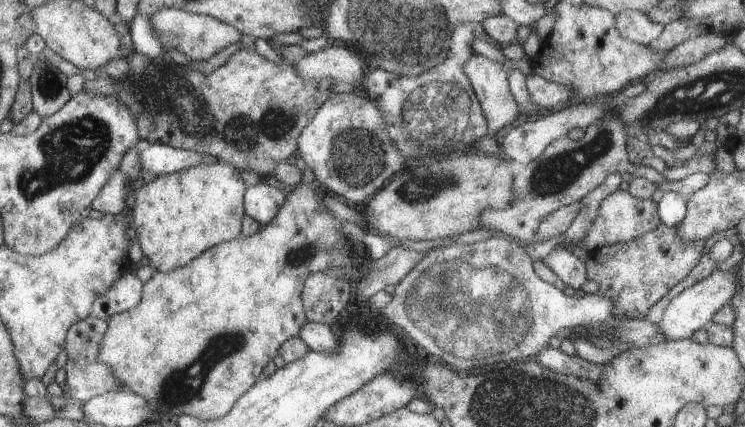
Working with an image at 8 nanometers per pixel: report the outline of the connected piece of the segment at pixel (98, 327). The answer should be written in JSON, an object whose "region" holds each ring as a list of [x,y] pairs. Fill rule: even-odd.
{"region":[[[88,316],[74,322],[66,336],[66,345],[64,346],[67,355],[64,365],[66,386],[69,396],[81,404],[101,393],[119,389],[112,370],[97,358],[98,348],[106,328],[106,319]]]}

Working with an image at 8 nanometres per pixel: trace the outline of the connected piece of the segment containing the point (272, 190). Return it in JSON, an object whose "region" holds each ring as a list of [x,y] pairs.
{"region":[[[257,183],[246,188],[242,205],[245,207],[246,216],[250,216],[263,226],[277,214],[285,197],[284,187],[276,183]]]}

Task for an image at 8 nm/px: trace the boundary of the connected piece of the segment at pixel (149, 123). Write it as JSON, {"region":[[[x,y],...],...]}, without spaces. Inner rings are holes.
{"region":[[[237,49],[231,53],[231,56],[229,56],[221,66],[218,66],[209,74],[201,74],[200,72],[189,70],[188,66],[176,66],[174,62],[166,63],[164,58],[165,55],[152,59],[147,55],[131,52],[129,58],[126,58],[131,70],[122,79],[110,80],[109,78],[98,78],[98,80],[88,80],[84,82],[83,90],[92,95],[109,95],[115,97],[120,103],[123,103],[130,110],[137,126],[140,128],[139,139],[147,141],[147,144],[163,143],[164,145],[169,145],[176,149],[189,149],[199,154],[208,154],[237,169],[257,169],[262,176],[267,176],[270,180],[272,179],[274,166],[278,165],[278,162],[287,160],[287,158],[291,156],[291,152],[293,152],[295,148],[298,148],[298,138],[301,136],[302,130],[306,128],[311,118],[314,117],[314,114],[321,108],[323,102],[330,96],[331,92],[329,88],[331,88],[331,85],[334,83],[328,78],[321,79],[320,81],[301,78],[301,75],[298,75],[294,69],[293,64],[288,63],[286,59],[282,59],[279,64],[273,64],[273,61],[269,62],[269,60],[265,60],[264,57],[251,50]],[[301,90],[303,90],[303,100],[291,100],[291,98],[295,98]]]}

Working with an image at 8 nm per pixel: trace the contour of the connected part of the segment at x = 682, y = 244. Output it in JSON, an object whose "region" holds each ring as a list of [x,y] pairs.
{"region":[[[659,223],[653,230],[639,235],[630,241],[618,242],[602,246],[589,252],[585,262],[586,277],[598,284],[595,294],[609,297],[614,304],[612,316],[614,320],[643,319],[651,308],[677,284],[683,280],[703,254],[703,239],[681,241],[677,234],[677,226],[672,227]]]}

